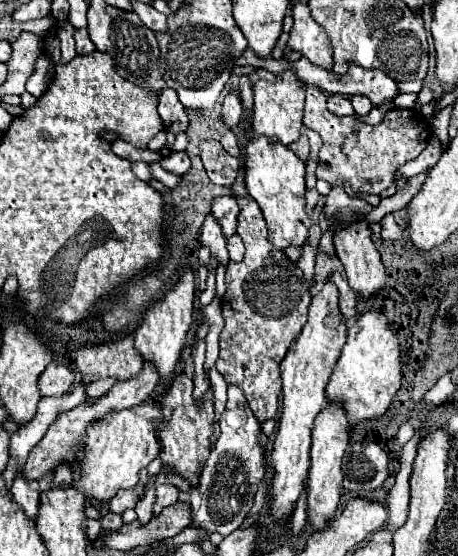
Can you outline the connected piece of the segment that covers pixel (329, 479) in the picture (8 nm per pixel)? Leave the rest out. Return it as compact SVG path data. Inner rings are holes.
M327 403L319 415L315 417L313 427L313 443L311 443L311 467L309 467L309 481L307 481L307 493L309 493L309 509L307 519L315 525L315 529L325 527L325 523L335 515L339 499L341 499L341 459L349 445L349 421L343 409L343 403Z

